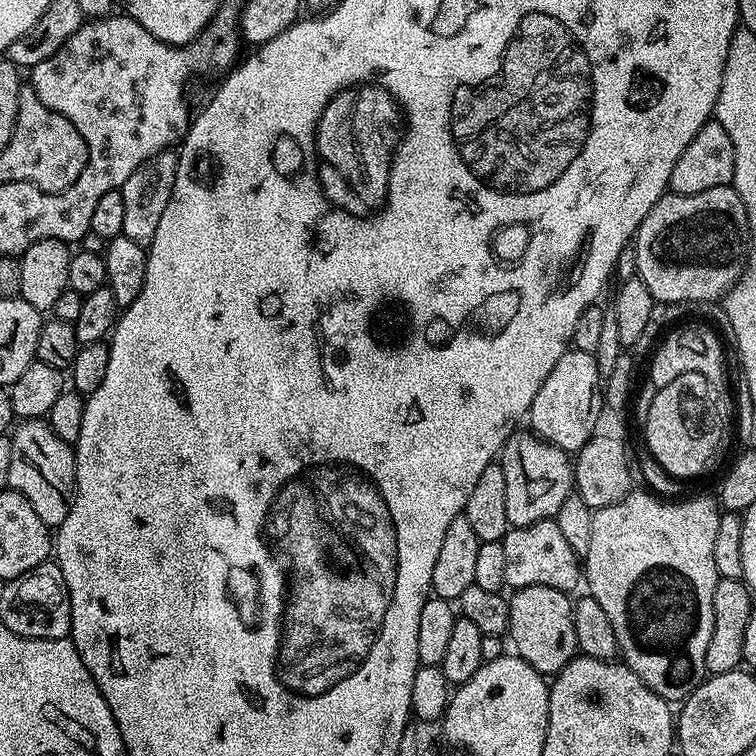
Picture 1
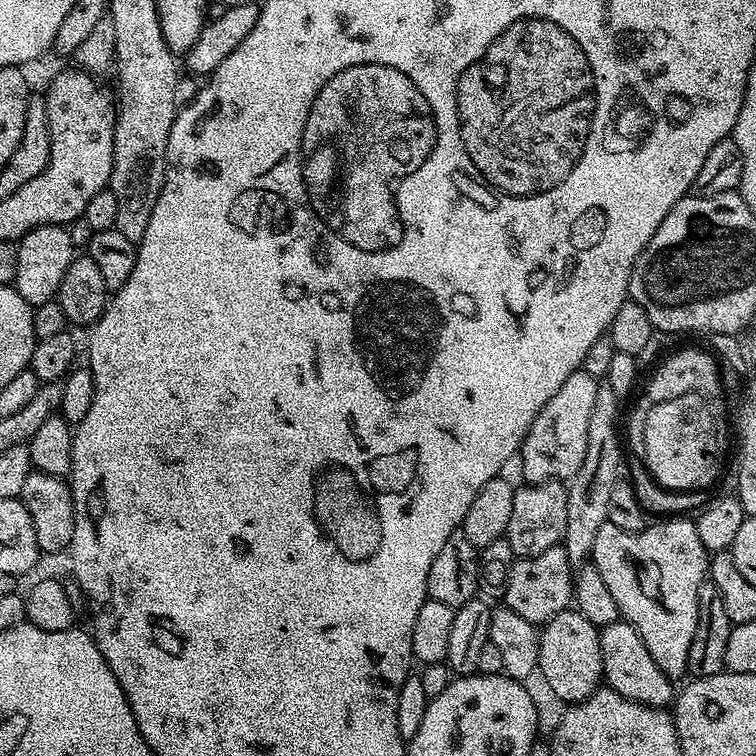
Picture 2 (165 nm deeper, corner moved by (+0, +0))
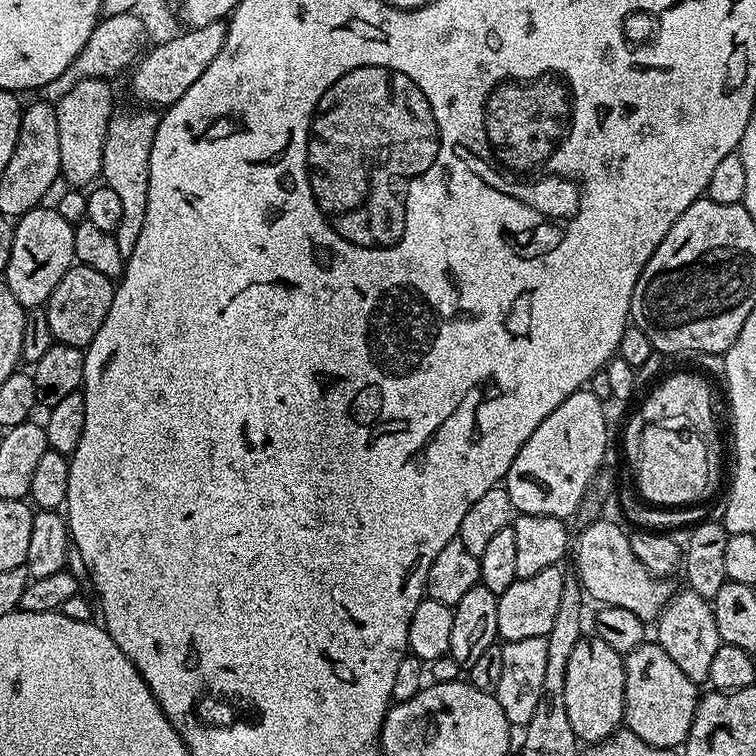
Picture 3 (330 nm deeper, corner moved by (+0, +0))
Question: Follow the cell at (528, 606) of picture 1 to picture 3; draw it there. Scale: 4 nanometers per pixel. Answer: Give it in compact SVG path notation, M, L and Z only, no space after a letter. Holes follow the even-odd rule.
M595 634L581 635L578 646L570 653L570 662L566 662L566 715L570 717L570 730L574 730L577 741L585 745L596 744L604 740L623 725L624 722L624 694L626 674L624 673L624 656L615 652L602 638Z

